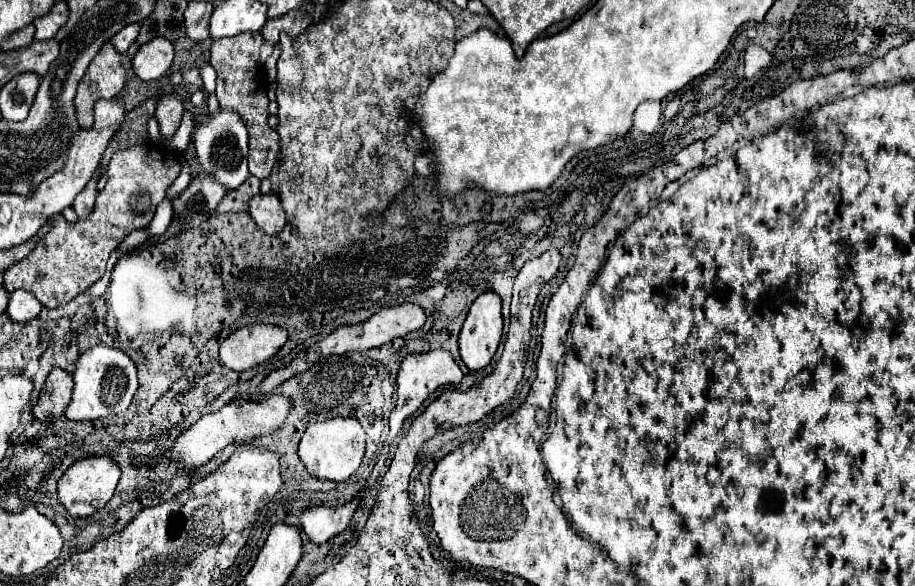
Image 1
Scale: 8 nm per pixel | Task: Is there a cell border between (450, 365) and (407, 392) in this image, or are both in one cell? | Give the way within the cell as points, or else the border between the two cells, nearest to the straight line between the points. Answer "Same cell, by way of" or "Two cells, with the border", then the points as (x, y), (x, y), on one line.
Same cell, by way of (409, 378)

